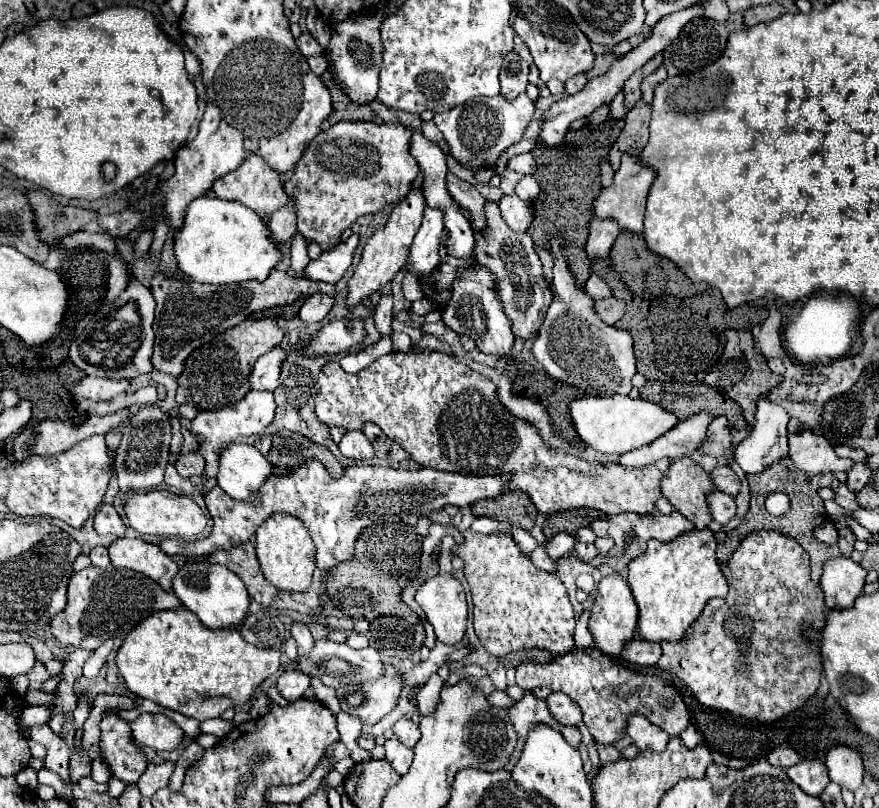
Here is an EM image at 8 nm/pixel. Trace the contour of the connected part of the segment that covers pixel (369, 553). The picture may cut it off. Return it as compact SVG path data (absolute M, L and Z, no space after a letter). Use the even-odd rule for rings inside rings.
M385 522L371 528L363 528L355 542L355 554L351 560L337 564L325 574L325 590L331 602L347 616L355 620L375 620L377 616L393 614L411 624L419 622L419 616L401 602L401 590L415 578L421 566L421 534L413 526Z

